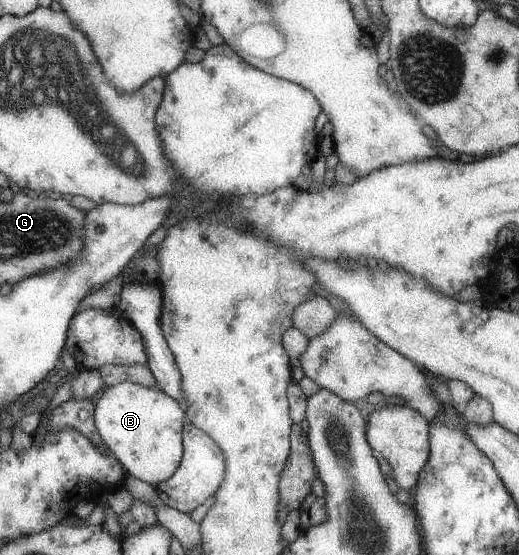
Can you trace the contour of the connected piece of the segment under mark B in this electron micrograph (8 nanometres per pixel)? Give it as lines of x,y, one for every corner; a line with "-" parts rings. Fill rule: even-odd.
133,382
103,388
95,398
94,422
103,445
126,469
127,476
156,487
168,480
181,462
182,411
168,395

